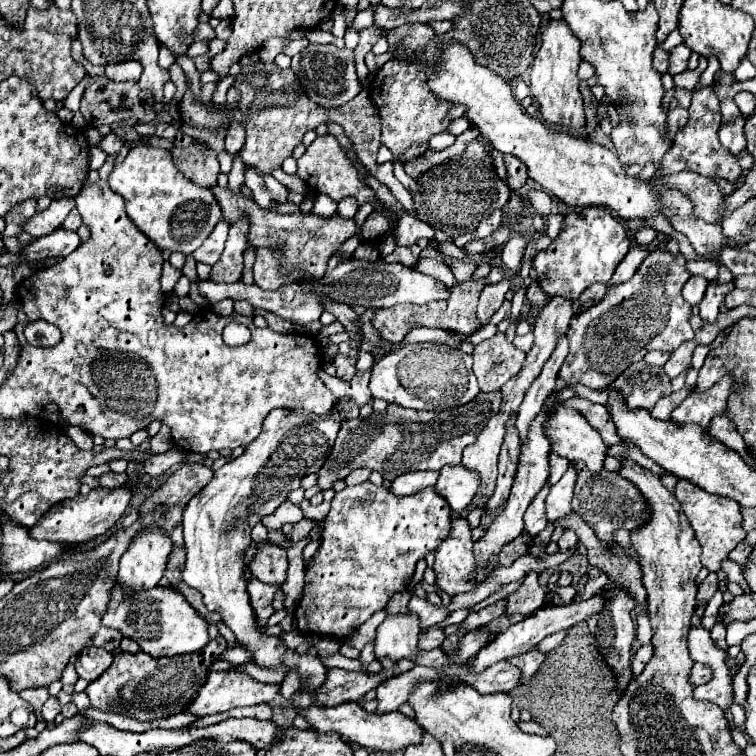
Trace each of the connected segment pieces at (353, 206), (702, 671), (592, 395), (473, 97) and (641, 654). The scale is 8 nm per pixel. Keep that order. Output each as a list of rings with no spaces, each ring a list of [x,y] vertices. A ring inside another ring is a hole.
[[[349,196],[338,203],[337,212],[343,218],[353,218],[360,204],[355,197]]]
[[[694,664],[692,666],[692,674],[690,674],[690,682],[692,684],[696,684],[696,686],[700,686],[700,684],[704,684],[704,682],[710,682],[712,680],[712,670],[708,670],[708,666],[704,666],[704,664]]]
[[[573,384],[572,386],[569,386],[576,390],[578,397],[585,398],[593,403],[598,403],[607,406],[608,398],[609,398],[609,392],[608,390],[604,390],[602,392],[598,392],[592,389],[587,388],[586,386],[582,384]]]
[[[454,42],[444,50],[440,72],[430,74],[428,84],[440,100],[464,104],[468,108],[466,118],[470,124],[480,128],[484,140],[488,140],[496,150],[518,158],[528,168],[528,176],[566,206],[600,206],[618,212],[624,220],[638,220],[660,210],[658,196],[652,192],[650,182],[640,184],[636,178],[626,176],[624,166],[608,148],[584,138],[554,132],[540,120],[530,118],[514,100],[510,86],[488,68],[474,64],[474,58],[464,44]]]
[[[651,644],[643,645],[635,654],[632,661],[632,672],[634,677],[637,677],[642,673],[646,664],[653,656],[654,648]]]

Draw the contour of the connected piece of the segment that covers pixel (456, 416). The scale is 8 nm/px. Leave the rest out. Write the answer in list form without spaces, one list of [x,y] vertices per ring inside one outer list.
[[[480,392],[468,406],[444,412],[410,410],[396,404],[380,412],[372,412],[368,418],[344,420],[334,442],[328,460],[318,470],[318,488],[328,490],[336,480],[344,480],[352,470],[368,468],[380,472],[386,480],[394,480],[400,474],[412,470],[440,470],[442,466],[458,466],[462,462],[462,450],[476,440],[476,434],[484,428],[484,422],[498,414],[500,392]]]

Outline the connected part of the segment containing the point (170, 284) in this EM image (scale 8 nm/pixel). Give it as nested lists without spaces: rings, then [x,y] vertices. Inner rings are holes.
[[[170,262],[164,264],[164,270],[162,270],[162,290],[164,290],[164,294],[170,294],[174,290],[174,284],[178,282],[180,276],[182,276],[182,272],[178,268],[174,268]]]

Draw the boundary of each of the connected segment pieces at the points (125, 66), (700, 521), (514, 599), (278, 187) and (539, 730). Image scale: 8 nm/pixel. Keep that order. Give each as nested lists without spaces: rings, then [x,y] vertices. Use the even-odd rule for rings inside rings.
[[[136,60],[130,62],[118,62],[118,64],[108,64],[106,66],[106,76],[114,82],[126,82],[126,80],[134,80],[138,82],[142,74],[142,66]]]
[[[678,480],[674,490],[676,500],[682,504],[682,510],[688,518],[688,522],[694,528],[696,540],[702,546],[702,566],[710,572],[718,572],[722,568],[722,562],[728,560],[728,554],[744,540],[746,532],[742,528],[742,512],[740,506],[724,496],[708,494],[706,490],[700,490],[696,484],[688,480]]]
[[[528,572],[524,578],[524,584],[508,596],[508,606],[506,612],[520,612],[520,614],[530,614],[536,612],[538,606],[542,606],[546,600],[546,592],[538,584],[538,574]]]
[[[260,174],[260,176],[264,178],[264,182],[266,182],[268,190],[270,190],[278,200],[284,200],[284,202],[286,202],[286,192],[282,190],[282,184],[280,184],[278,180],[274,180],[272,176],[268,176],[268,174]]]
[[[519,720],[516,723],[519,726],[519,728],[525,733],[537,734],[543,737],[547,737],[548,735],[546,730],[544,730],[544,728],[540,726],[540,724],[534,721],[524,722],[524,721]]]

